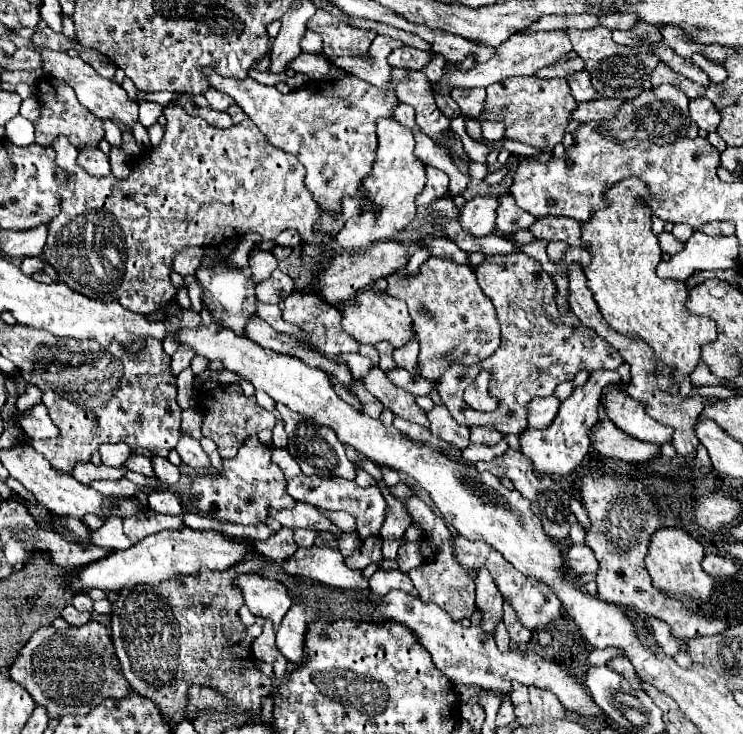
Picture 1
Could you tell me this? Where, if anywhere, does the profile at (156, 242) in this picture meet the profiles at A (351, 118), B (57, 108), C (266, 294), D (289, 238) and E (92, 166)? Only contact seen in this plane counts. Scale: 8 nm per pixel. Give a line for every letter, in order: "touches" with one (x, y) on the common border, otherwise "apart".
A: touches (290, 154)
B: touches (67, 139)
C: apart
D: touches (293, 229)
E: touches (87, 170)

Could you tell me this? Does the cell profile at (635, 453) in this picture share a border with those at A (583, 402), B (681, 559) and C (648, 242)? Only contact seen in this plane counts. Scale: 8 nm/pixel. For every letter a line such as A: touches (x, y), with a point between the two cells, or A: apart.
A: touches (588, 435)
B: apart
C: apart

